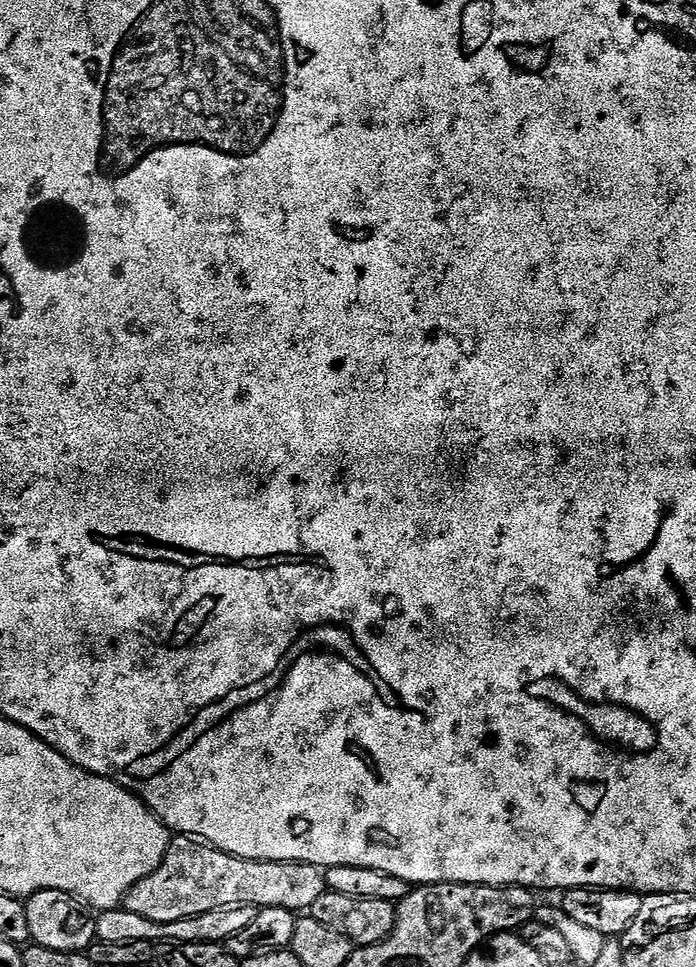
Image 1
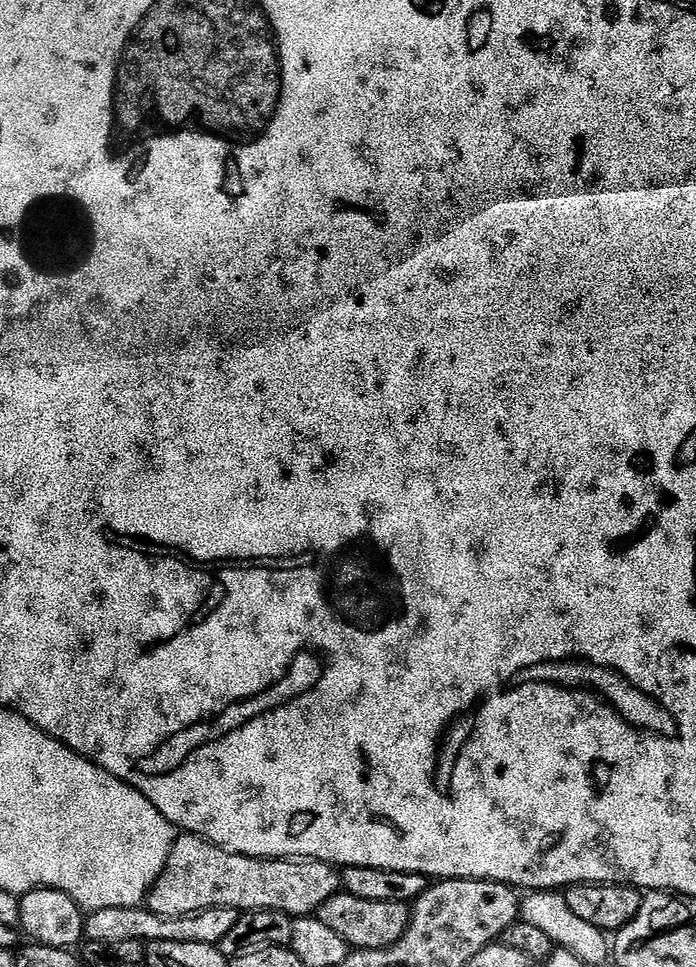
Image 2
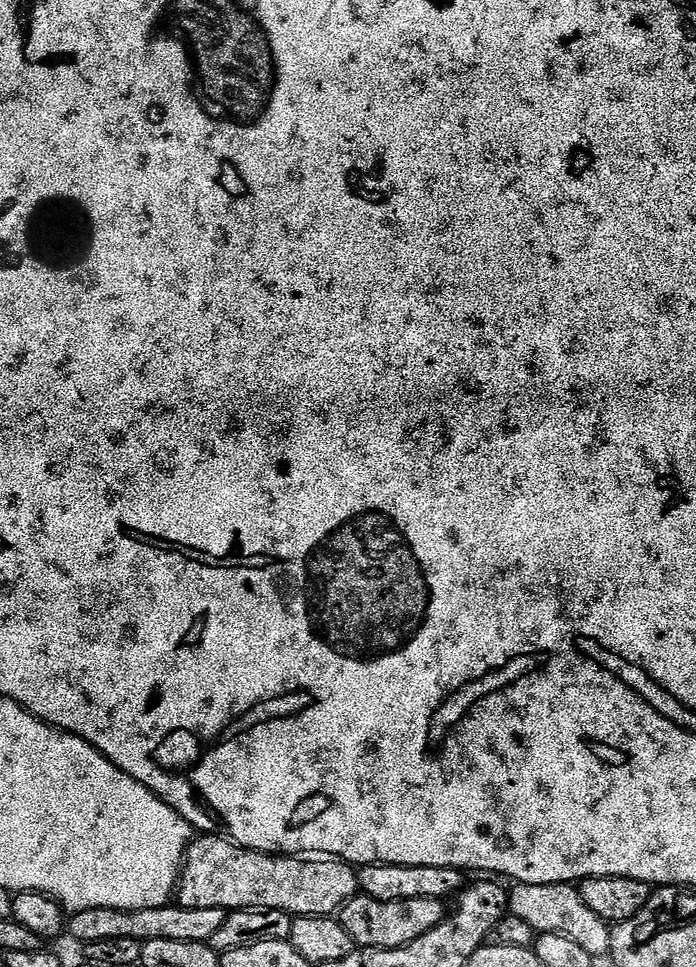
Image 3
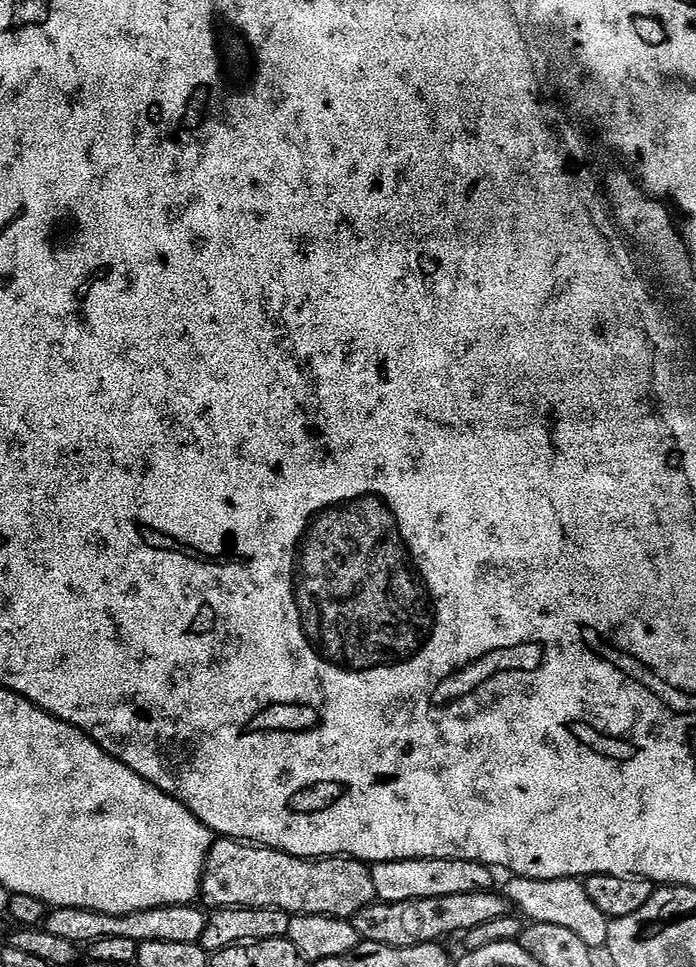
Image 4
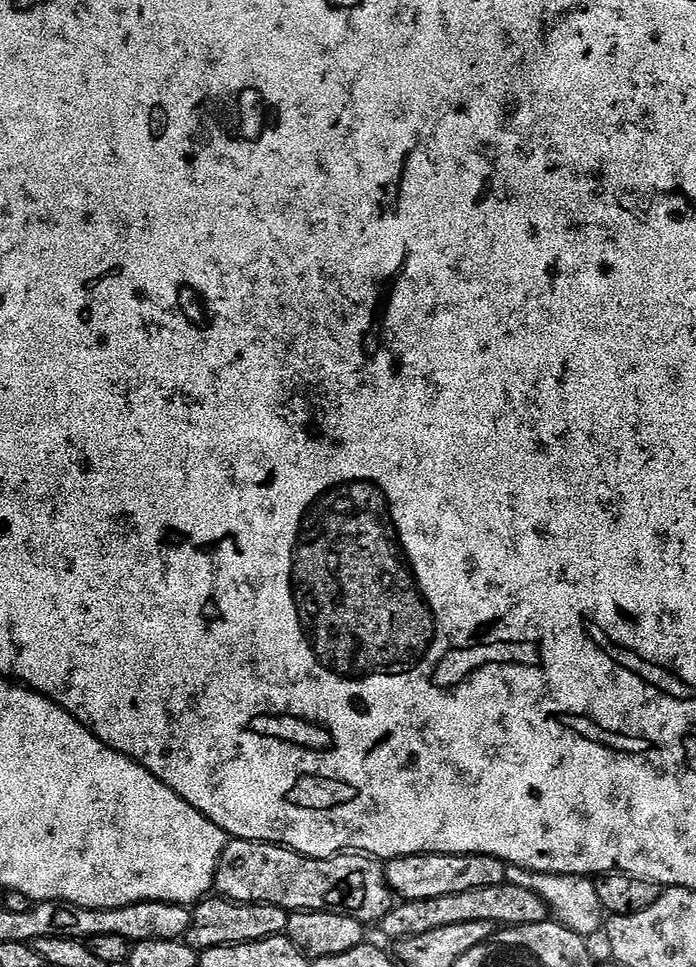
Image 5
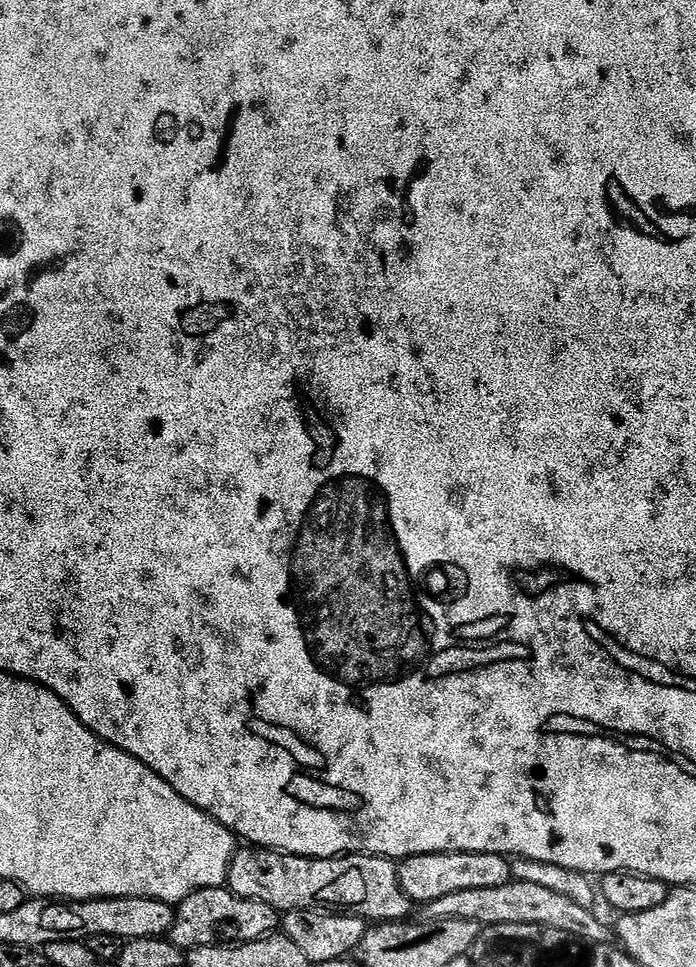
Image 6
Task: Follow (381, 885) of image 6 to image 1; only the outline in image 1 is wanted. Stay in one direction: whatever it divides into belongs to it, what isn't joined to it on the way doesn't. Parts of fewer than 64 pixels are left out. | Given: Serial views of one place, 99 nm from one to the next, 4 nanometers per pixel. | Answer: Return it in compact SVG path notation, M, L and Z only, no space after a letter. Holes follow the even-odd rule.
M177 835L169 843L158 870L154 870L151 876L142 878L142 882L138 882L126 893L122 907L134 914L142 914L142 918L150 918L150 922L178 922L187 916L206 914L210 910L231 908L237 904L248 904L257 910L281 908L300 914L305 910L311 910L314 901L325 891L324 872L313 864L247 860L219 852L216 848L195 839Z

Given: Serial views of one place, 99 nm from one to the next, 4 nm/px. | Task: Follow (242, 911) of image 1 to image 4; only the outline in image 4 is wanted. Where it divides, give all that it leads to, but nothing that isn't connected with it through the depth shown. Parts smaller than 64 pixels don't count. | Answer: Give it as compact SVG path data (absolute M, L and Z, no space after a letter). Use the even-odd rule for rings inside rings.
M175 904L169 908L151 908L141 912L131 912L125 916L111 916L101 912L91 912L85 908L54 908L47 913L42 925L44 931L54 934L54 938L66 938L71 944L86 946L98 938L130 938L137 945L146 942L190 942L198 944L202 930L206 930L208 916L200 913L192 904Z

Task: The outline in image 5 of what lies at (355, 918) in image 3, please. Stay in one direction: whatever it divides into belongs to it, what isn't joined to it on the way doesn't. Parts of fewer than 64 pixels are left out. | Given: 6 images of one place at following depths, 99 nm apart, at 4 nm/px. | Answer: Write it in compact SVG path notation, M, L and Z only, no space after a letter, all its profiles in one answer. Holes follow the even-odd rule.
M504 883L502 886L486 886L483 890L465 890L462 894L446 894L442 898L406 900L397 903L378 921L378 929L389 942L405 940L411 936L426 934L426 930L438 930L442 926L458 926L462 922L490 922L497 926L526 926L530 922L549 919L549 906L538 894L525 887Z

